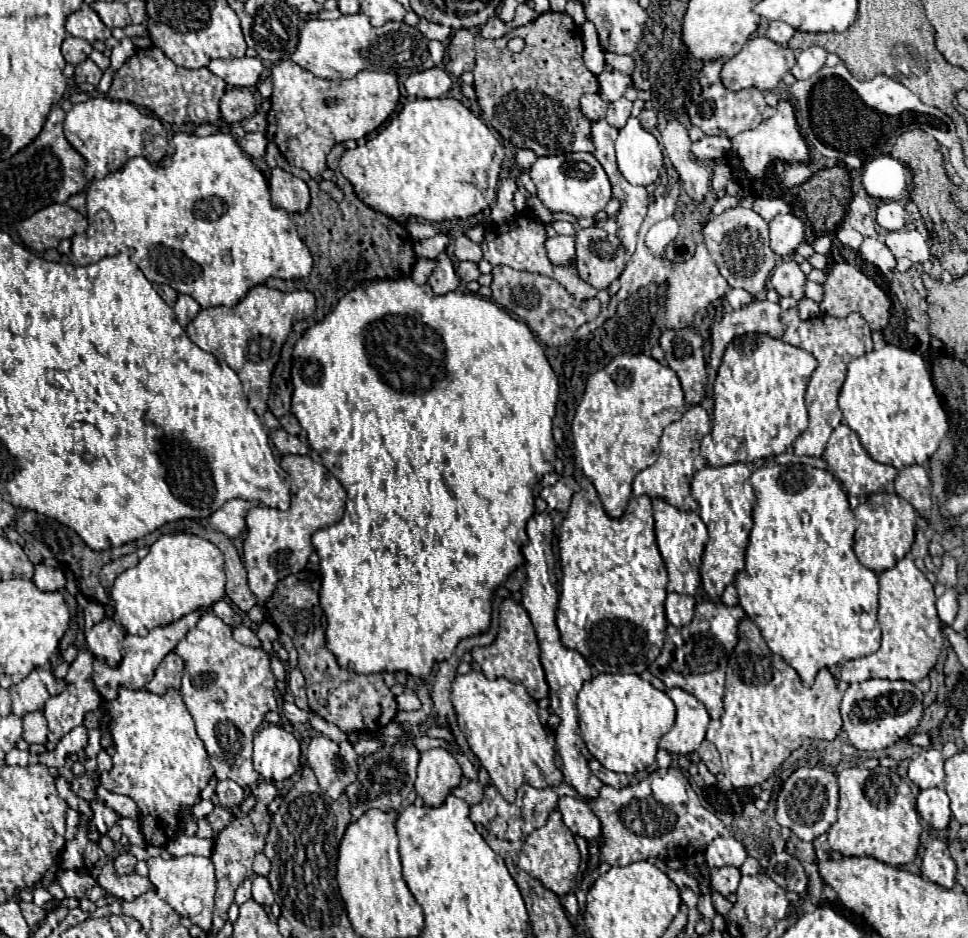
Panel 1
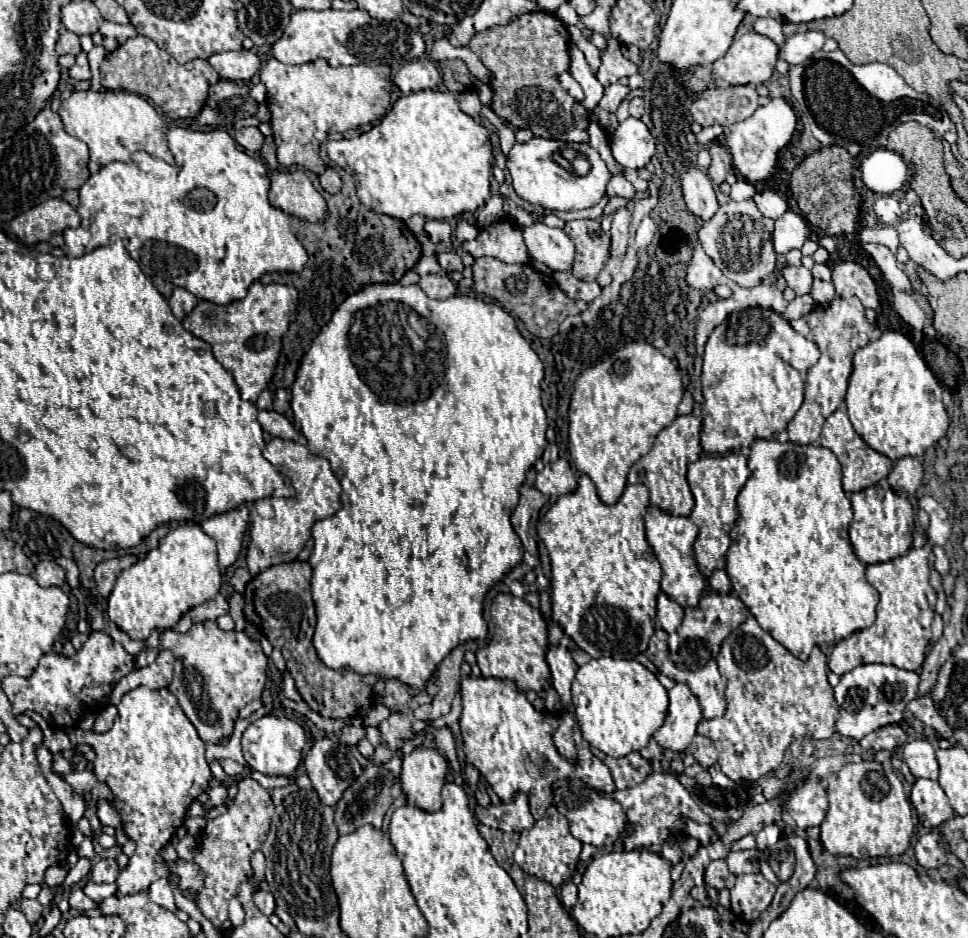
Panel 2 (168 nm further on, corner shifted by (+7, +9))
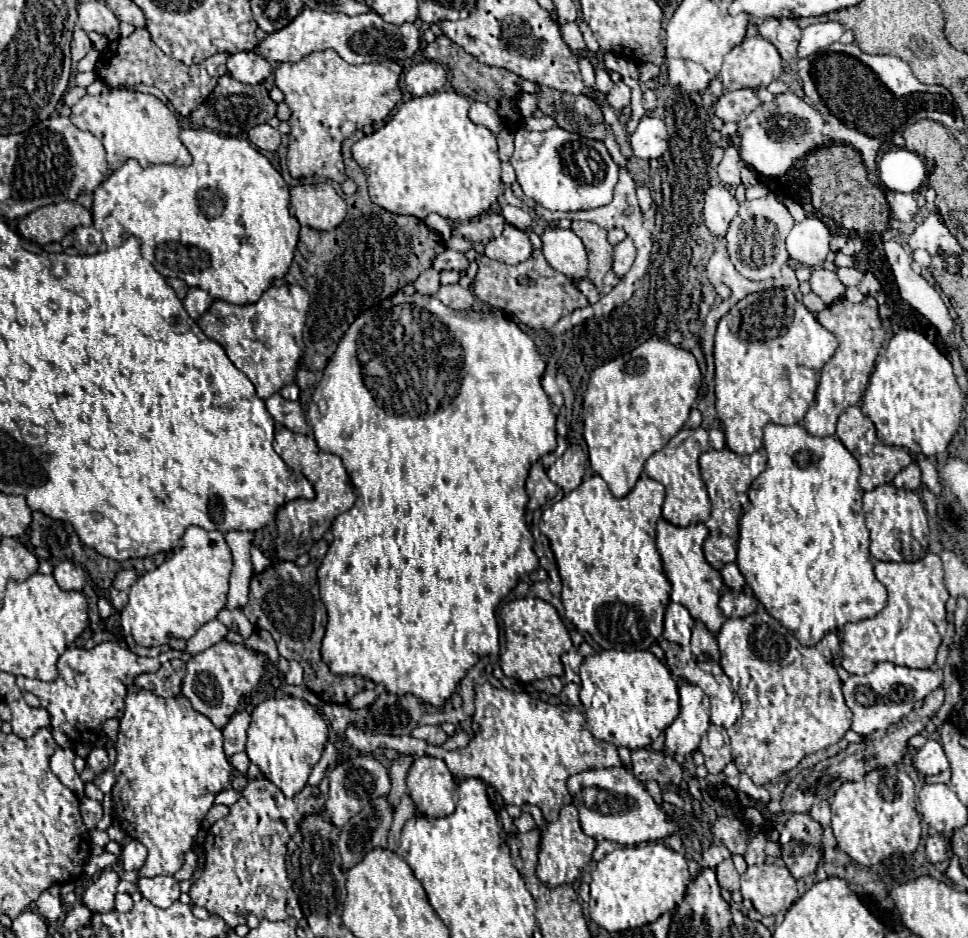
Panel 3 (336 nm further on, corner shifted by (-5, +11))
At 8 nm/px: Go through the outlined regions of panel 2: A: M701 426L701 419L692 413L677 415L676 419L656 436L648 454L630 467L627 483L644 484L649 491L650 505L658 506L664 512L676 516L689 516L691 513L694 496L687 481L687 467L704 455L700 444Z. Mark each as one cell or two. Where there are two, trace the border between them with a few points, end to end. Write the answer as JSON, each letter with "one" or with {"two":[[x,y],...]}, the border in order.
{"A":"one"}

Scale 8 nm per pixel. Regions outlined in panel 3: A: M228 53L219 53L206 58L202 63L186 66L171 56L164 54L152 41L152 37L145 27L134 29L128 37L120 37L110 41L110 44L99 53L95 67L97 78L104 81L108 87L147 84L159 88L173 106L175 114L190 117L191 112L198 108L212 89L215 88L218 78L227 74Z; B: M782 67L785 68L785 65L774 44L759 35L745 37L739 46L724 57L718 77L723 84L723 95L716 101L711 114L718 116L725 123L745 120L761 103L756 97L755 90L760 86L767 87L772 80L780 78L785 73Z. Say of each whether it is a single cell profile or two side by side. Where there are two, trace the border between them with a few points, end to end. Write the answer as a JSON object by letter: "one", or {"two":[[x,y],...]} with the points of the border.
{"A":"one","B":{"two":[[723,89],[750,87],[754,90]]}}

